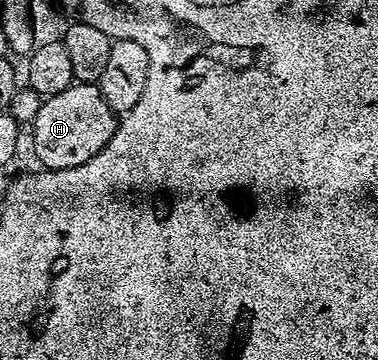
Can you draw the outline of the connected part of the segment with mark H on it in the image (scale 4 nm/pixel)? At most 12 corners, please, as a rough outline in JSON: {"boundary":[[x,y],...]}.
{"boundary":[[98,84],[48,96],[31,122],[50,171],[83,165],[119,119]]}

